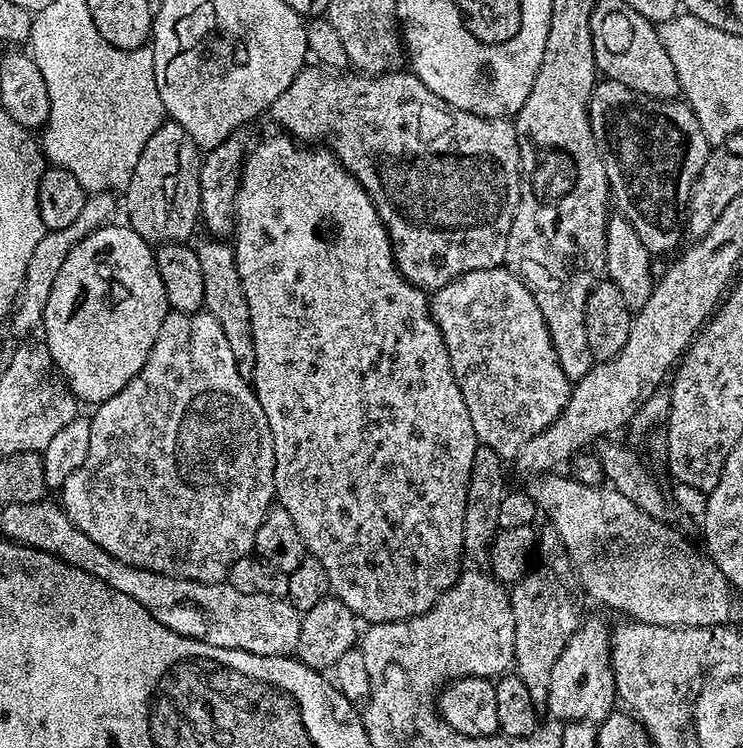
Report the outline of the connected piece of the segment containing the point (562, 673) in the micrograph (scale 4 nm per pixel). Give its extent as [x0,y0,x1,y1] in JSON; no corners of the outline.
[546,619,617,725]

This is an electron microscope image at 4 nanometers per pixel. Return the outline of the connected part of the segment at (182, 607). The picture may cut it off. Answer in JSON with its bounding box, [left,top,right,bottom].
[113,560,301,657]

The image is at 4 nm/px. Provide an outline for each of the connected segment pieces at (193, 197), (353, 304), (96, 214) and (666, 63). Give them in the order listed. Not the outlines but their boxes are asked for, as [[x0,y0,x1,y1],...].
[[122,122,202,246],[234,135,478,624],[6,192,118,342],[592,2,681,101]]

